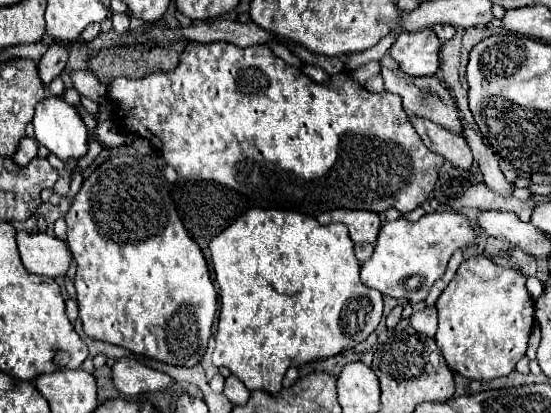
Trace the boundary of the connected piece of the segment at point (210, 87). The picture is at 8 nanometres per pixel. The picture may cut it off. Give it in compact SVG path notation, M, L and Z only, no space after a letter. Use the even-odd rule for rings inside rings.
M191 42L181 52L181 62L177 64L175 70L155 72L155 74L149 74L149 76L143 76L137 80L117 78L107 88L107 92L109 92L109 98L117 106L115 116L121 122L121 126L125 124L127 130L149 140L151 146L161 152L167 166L173 166L179 176L183 176L185 180L211 180L211 182L229 186L233 190L245 194L251 200L251 204L257 208L281 208L281 210L295 210L295 212L301 212L307 216L317 216L319 212L327 212L327 210L335 210L335 208L383 212L393 206L405 214L409 210L415 210L429 198L431 190L435 188L439 168L445 162L441 156L433 154L423 144L419 134L413 130L413 124L409 122L409 118L401 106L401 98L397 98L397 94L389 94L387 90L383 90L381 94L369 92L359 82L355 82L347 70L333 74L327 82L321 82L321 84L313 82L299 68L295 68L295 66L283 62L279 56L275 56L267 46L239 48L229 42L209 42L209 44Z

